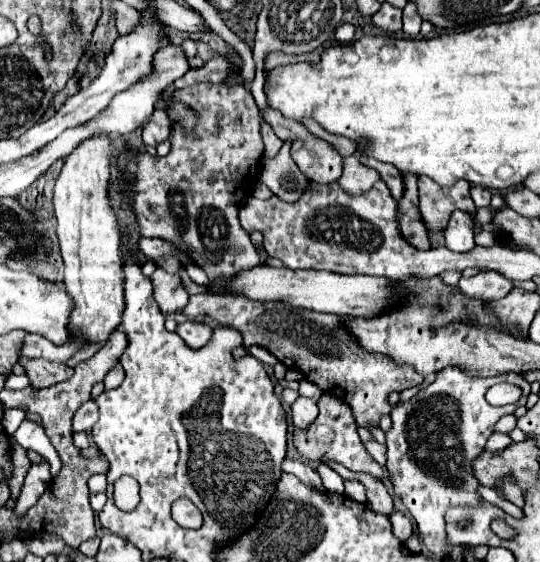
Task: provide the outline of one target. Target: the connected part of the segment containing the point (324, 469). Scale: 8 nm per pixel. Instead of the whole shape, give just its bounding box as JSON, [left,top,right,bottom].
[318,464,344,494]

